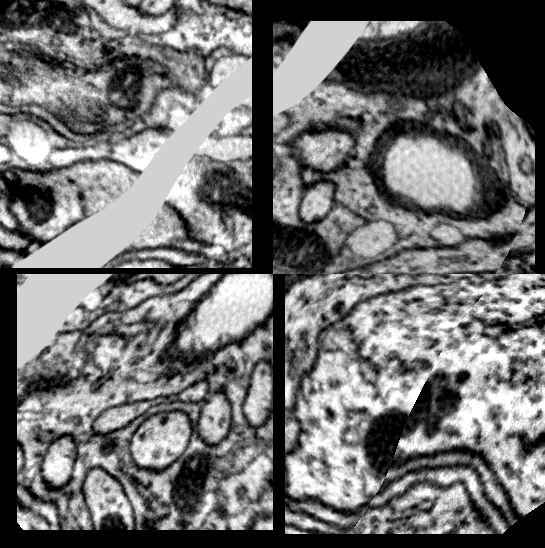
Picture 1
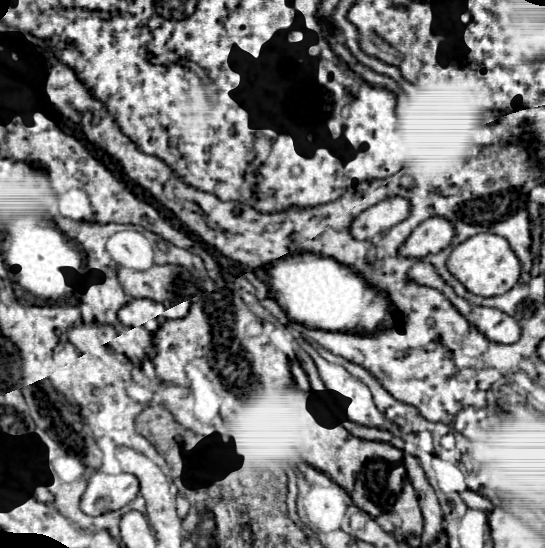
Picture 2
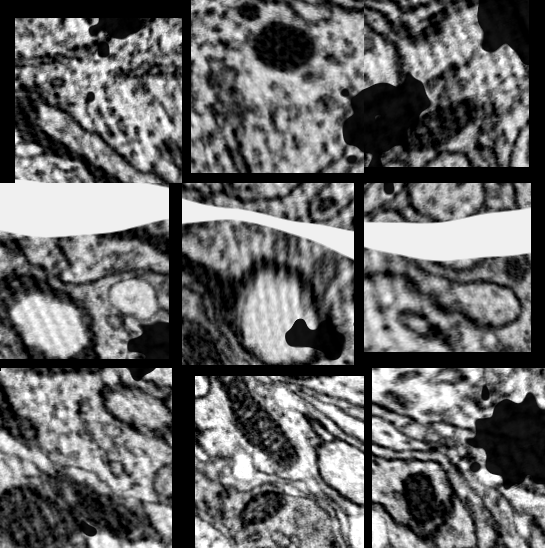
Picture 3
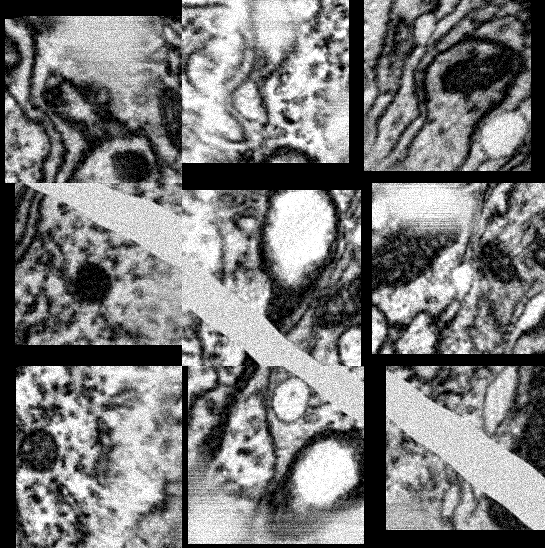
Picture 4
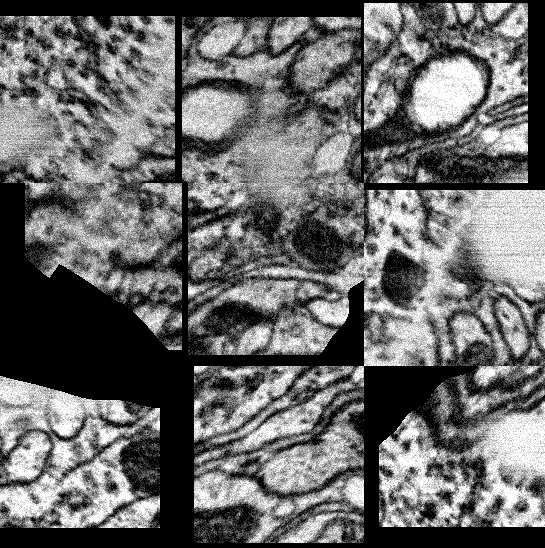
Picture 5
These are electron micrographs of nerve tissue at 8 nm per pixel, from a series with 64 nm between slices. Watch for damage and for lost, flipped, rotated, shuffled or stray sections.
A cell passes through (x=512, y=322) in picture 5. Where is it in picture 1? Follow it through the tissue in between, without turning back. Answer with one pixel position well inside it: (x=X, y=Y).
(x=212, y=425)

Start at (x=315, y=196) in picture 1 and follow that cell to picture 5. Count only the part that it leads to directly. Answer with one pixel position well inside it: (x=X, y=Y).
(x=293, y=22)

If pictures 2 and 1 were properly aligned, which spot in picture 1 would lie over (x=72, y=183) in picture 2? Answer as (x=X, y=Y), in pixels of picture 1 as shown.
(x=466, y=246)

